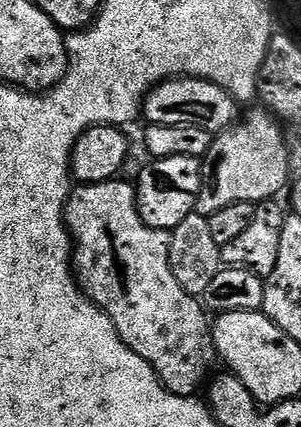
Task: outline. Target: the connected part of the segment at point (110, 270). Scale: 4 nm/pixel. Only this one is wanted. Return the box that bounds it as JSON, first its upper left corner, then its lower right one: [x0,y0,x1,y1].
[64,178,216,396]

